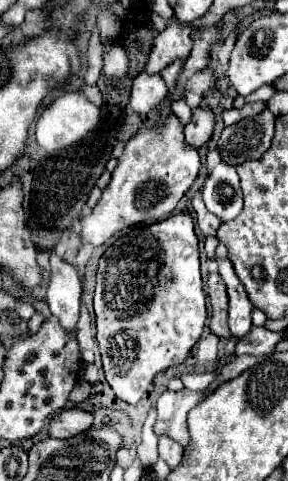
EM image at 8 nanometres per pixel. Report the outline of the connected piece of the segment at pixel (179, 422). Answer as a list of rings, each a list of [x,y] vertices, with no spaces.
[[[165,390],[161,398],[157,400],[157,422],[155,422],[155,434],[169,436],[171,440],[179,442],[181,448],[187,448],[189,444],[189,432],[187,432],[187,414],[193,406],[197,406],[205,394],[181,390],[181,392],[169,392]]]

